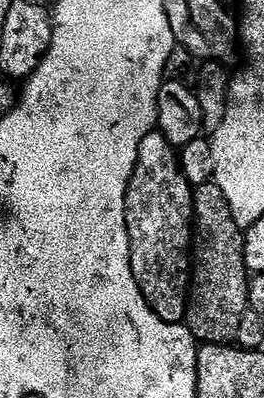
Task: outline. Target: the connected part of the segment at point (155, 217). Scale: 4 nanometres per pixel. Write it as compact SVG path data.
M158 131L145 135L131 181L127 184L127 241L131 244L131 263L137 285L148 301L149 307L165 323L180 323L187 315L187 298L193 268L194 216L195 191L183 174L176 146L171 145L169 139L165 139Z

